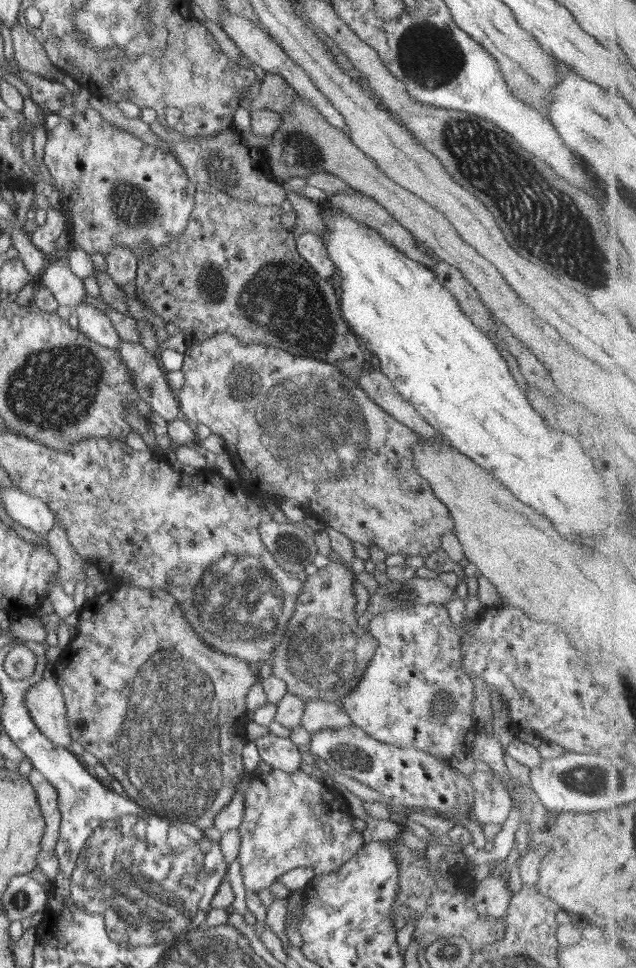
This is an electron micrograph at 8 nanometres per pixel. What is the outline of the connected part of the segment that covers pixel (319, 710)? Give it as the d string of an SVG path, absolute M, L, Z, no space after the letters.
M318 699L305 701L301 726L311 735L322 729L342 728L342 726L350 724L352 724L350 717L346 714L340 702Z

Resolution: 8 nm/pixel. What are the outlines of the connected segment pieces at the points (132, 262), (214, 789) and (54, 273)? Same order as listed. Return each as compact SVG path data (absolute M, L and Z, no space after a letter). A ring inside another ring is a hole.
M116 244L112 251L105 257L108 263L107 273L118 287L130 292L130 288L137 280L138 258L132 255L130 248Z
M140 587L122 588L122 608L120 608L120 598L114 596L114 590L110 591L110 604L104 606L104 602L94 602L94 606L86 606L88 599L85 600L79 610L79 624L76 627L78 634L72 638L69 644L61 650L61 655L54 664L54 679L63 692L66 705L66 720L68 720L69 734L72 741L76 741L90 753L96 756L99 763L106 768L108 773L114 777L125 789L126 796L136 805L142 808L150 808L150 812L158 812L158 816L168 816L168 820L175 822L178 826L187 826L193 830L204 830L215 827L215 817L218 812L228 805L236 792L236 783L243 772L243 749L248 743L246 725L248 718L246 714L246 695L251 686L260 681L254 667L248 665L247 661L238 660L234 655L221 652L216 648L208 648L206 640L198 638L198 632L186 622L182 608L178 604L178 597L175 593L168 590ZM132 590L132 602L134 602L134 590L136 592L136 608L132 608L130 616L108 616L112 612L128 612L126 610L126 596Z
M48 259L44 273L36 279L36 285L47 288L58 301L75 312L75 308L85 305L87 292L83 280L78 278L68 265Z

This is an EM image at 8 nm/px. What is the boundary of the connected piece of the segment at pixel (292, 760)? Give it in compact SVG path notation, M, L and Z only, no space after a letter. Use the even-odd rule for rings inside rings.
M268 733L256 738L253 744L260 755L260 759L272 769L292 774L292 772L303 768L300 763L300 752L288 737L284 738Z

